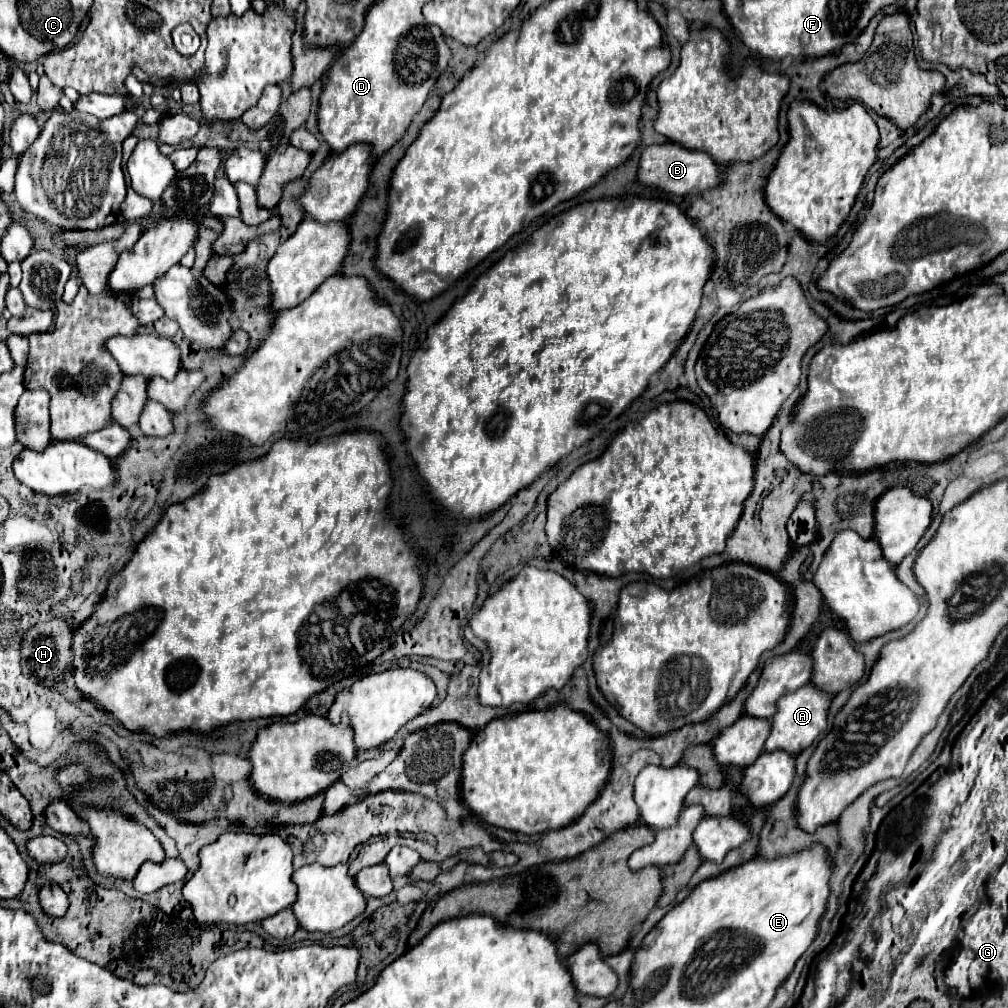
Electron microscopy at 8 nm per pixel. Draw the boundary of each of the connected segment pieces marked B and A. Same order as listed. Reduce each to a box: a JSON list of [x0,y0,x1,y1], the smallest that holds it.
[[637,142,719,194],[765,684,831,756]]

